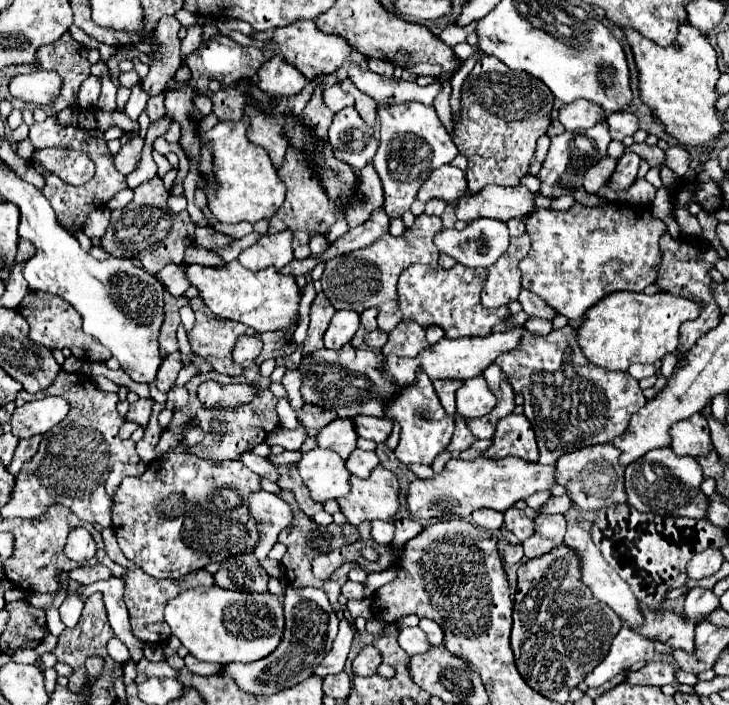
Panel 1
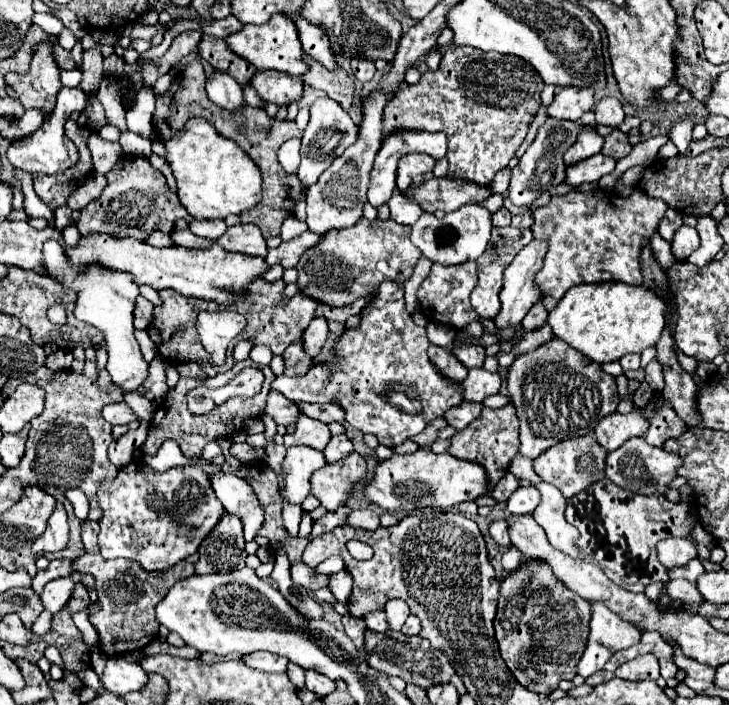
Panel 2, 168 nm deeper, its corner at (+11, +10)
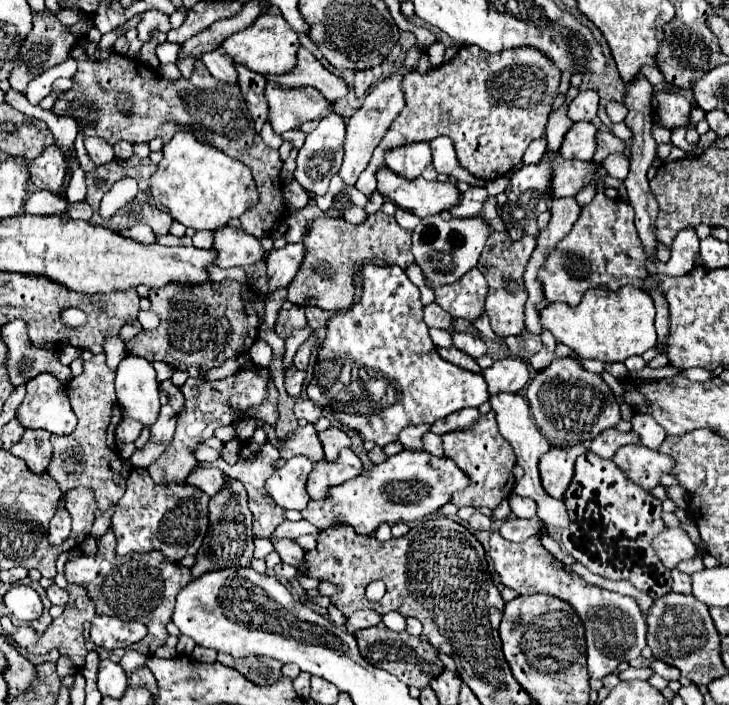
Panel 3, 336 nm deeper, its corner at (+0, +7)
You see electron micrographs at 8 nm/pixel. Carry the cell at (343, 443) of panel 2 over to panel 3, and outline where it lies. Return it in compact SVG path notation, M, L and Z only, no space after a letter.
M331 426L325 432L319 432L319 438L323 440L323 448L325 448L325 460L327 462L335 462L335 458L339 458L339 452L343 448L351 446L351 438L347 432L343 432L337 426Z

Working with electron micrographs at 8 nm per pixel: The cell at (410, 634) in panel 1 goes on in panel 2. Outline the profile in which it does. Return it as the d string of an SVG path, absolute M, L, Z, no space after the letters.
M372 611L372 613L366 613L362 619L364 619L366 627L372 629L372 631L380 631L380 633L384 633L384 631L390 629L388 623L386 623L386 615L384 615L384 611Z

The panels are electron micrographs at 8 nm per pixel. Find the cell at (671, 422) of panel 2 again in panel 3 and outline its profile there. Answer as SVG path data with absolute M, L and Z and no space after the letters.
M635 414L631 418L631 426L641 436L641 444L645 444L647 448L655 448L657 450L663 444L663 440L667 438L667 432L663 430L663 426L659 426L653 420L653 416Z

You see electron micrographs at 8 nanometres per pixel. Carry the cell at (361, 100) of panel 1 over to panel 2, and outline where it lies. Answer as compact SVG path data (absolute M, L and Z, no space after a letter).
M304 55L304 61L308 61L308 73L304 73L302 81L314 89L324 91L330 99L348 111L356 91L354 79L344 69L324 69L324 65L310 55Z

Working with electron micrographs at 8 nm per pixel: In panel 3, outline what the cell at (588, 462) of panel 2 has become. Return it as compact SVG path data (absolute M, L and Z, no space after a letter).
M583 444L559 448L553 446L547 454L541 456L539 460L539 472L541 472L541 482L543 488L553 496L553 498L563 498L573 476L575 476L575 460L577 456L585 454L589 448Z

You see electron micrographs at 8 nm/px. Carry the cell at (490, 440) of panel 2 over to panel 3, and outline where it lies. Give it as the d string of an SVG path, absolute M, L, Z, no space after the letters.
M493 410L489 414L483 414L471 428L467 428L463 432L445 434L443 448L445 448L445 456L455 460L455 464L463 472L467 472L467 476L471 478L469 488L455 494L455 500L451 500L453 504L475 506L475 508L487 506L493 510L499 506L501 500L505 500L507 496L513 494L513 488L515 488L513 468L517 464L517 456L515 456L511 444L499 434Z

